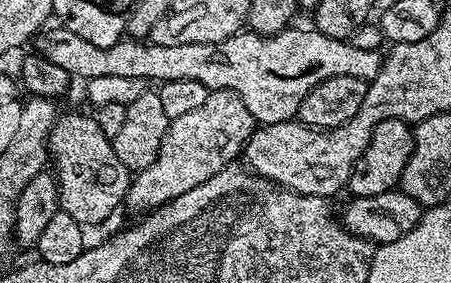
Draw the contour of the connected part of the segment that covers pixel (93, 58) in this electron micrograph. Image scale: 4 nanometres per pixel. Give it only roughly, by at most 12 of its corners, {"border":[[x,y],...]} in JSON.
{"border":[[45,29],[35,53],[81,80],[198,80],[291,122],[330,76],[378,76],[380,50],[321,30],[98,48]]}

